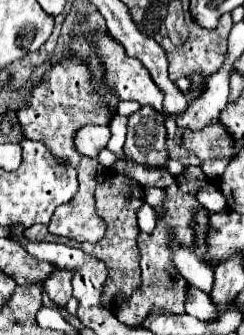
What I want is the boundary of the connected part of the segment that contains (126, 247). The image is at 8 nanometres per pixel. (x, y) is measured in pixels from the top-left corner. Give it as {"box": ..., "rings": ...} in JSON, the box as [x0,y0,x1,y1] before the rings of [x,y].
{"box":[26,173,144,311],"rings":[[[108,173],[104,183],[100,183],[96,187],[96,211],[98,215],[106,221],[106,233],[100,241],[96,243],[78,243],[74,239],[66,239],[66,237],[56,237],[52,233],[48,233],[46,225],[32,225],[26,229],[26,237],[30,237],[32,241],[60,241],[64,245],[70,245],[70,247],[78,247],[82,249],[84,253],[88,255],[94,255],[96,259],[104,261],[106,263],[106,269],[108,269],[108,279],[104,283],[104,289],[102,289],[102,297],[100,297],[100,303],[114,311],[118,309],[118,305],[122,305],[122,301],[130,299],[130,295],[140,287],[140,253],[138,253],[137,238],[140,230],[137,226],[136,209],[144,203],[144,191],[140,191],[142,187],[136,185],[134,189],[130,189],[128,185],[130,183],[136,183],[128,177],[122,177],[122,175],[116,175],[116,173]]]}

